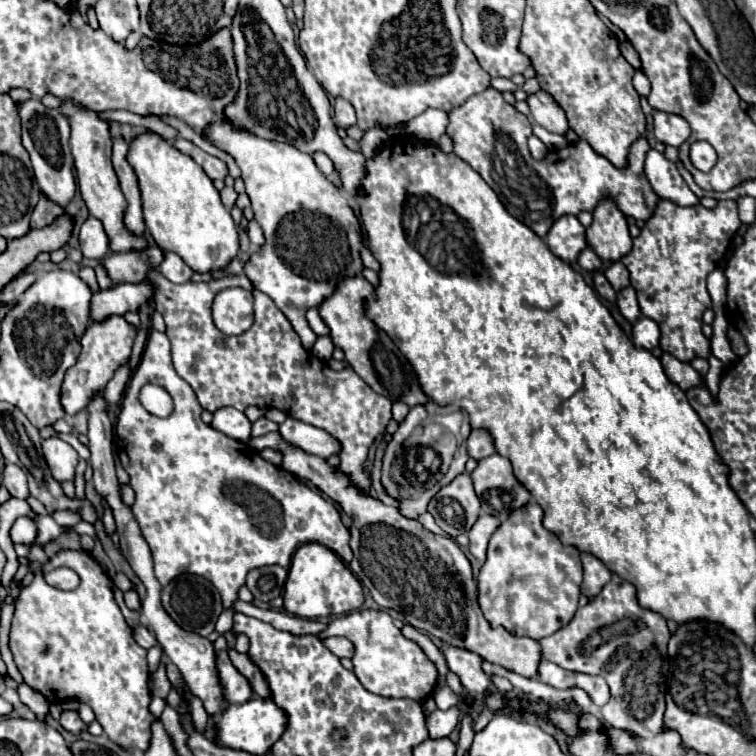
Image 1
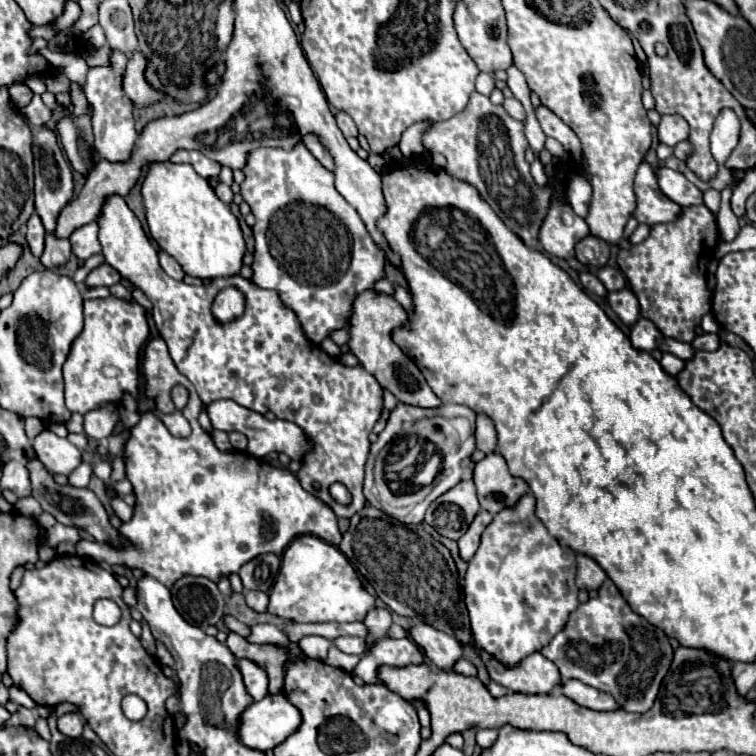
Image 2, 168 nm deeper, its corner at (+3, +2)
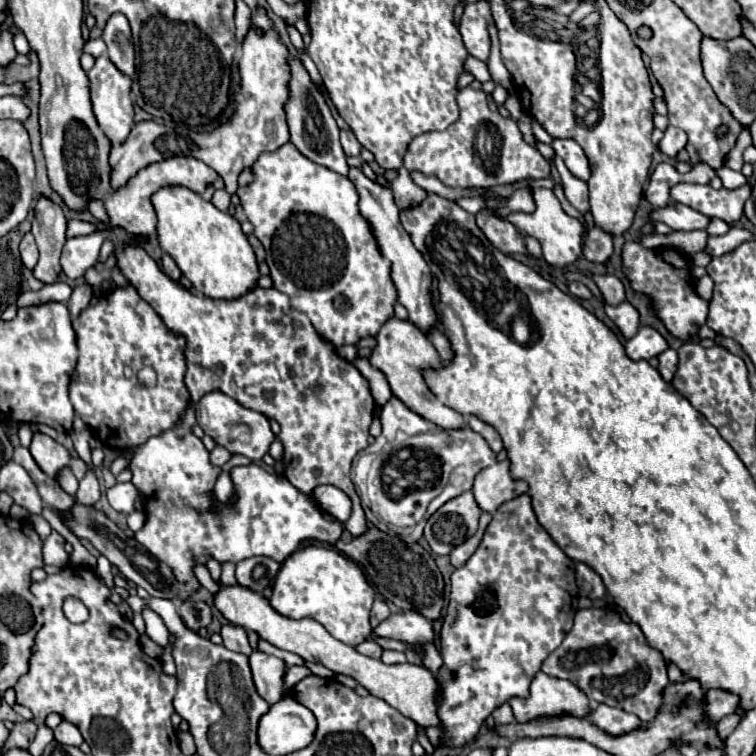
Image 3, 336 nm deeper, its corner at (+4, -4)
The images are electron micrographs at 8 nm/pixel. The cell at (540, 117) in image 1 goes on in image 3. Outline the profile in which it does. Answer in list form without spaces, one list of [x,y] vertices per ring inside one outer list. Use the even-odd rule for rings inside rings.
[[[553,140],[553,150],[557,156],[563,158],[565,166],[569,168],[569,172],[573,176],[577,176],[579,180],[587,182],[591,176],[591,168],[589,168],[589,160],[583,152],[583,148],[575,142],[575,140]]]

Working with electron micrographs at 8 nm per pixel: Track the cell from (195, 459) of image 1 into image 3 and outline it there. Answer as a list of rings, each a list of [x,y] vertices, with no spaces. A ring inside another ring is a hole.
[[[189,406],[181,424],[175,426],[173,430],[163,432],[161,436],[149,438],[143,446],[139,446],[139,450],[133,454],[131,466],[129,466],[133,472],[133,484],[141,494],[145,514],[147,514],[147,522],[145,522],[143,530],[139,530],[135,534],[135,540],[139,544],[143,544],[149,554],[159,558],[167,566],[171,566],[171,570],[175,572],[175,578],[179,582],[179,588],[181,588],[179,590],[181,600],[189,598],[191,592],[195,592],[201,586],[193,574],[193,564],[195,562],[205,564],[207,556],[213,556],[219,562],[227,562],[227,560],[241,562],[251,556],[269,556],[277,562],[283,562],[289,554],[293,554],[297,550],[299,542],[303,542],[303,540],[323,540],[329,544],[335,544],[339,540],[339,536],[343,532],[343,524],[347,522],[352,511],[352,502],[347,494],[343,494],[339,488],[331,485],[317,486],[311,494],[303,494],[285,476],[273,476],[257,464],[237,466],[231,470],[231,480],[233,480],[233,486],[237,492],[235,506],[219,504],[221,512],[213,514],[211,512],[211,506],[215,504],[213,486],[215,486],[217,476],[221,474],[221,468],[213,466],[209,462],[209,452],[205,450],[201,440],[191,434],[193,424],[195,424],[195,412],[193,412],[193,406]],[[323,512],[327,512],[331,516],[331,520],[327,520],[323,516]]]

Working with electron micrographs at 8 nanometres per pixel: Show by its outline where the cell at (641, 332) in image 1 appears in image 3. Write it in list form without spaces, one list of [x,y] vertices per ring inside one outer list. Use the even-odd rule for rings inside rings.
[[[649,326],[639,328],[639,332],[625,344],[625,352],[631,360],[649,360],[653,356],[659,356],[667,348],[669,346],[667,346],[665,338]]]

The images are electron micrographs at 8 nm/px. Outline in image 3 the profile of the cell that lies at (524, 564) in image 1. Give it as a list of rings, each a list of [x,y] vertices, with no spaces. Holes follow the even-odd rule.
[[[521,494],[497,508],[477,552],[451,574],[451,594],[443,616],[439,654],[443,666],[435,674],[439,684],[437,716],[441,728],[441,746],[461,748],[471,742],[483,722],[501,704],[511,698],[527,698],[535,674],[543,660],[563,642],[573,626],[577,612],[577,584],[573,560],[551,540],[537,522],[531,508],[531,496]]]

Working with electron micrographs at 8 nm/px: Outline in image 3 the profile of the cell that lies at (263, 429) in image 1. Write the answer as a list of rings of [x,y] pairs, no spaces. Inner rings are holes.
[[[213,448],[211,452],[209,452],[209,460],[211,460],[211,464],[213,466],[223,466],[225,462],[229,462],[229,454],[227,454],[227,450],[223,450],[223,448]]]

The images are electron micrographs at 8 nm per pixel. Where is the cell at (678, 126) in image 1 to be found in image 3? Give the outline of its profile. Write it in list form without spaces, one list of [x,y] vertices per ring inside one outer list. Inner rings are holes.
[[[669,126],[669,128],[665,130],[663,140],[659,142],[659,148],[661,148],[663,154],[675,158],[677,152],[685,148],[685,144],[687,144],[687,134],[683,134],[683,130],[679,130],[679,128],[675,128],[675,126]]]

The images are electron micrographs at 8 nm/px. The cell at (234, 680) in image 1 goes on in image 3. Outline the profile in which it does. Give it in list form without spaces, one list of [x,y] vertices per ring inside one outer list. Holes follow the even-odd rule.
[[[255,650],[249,656],[249,664],[251,664],[251,672],[253,672],[253,682],[259,690],[259,694],[269,704],[279,702],[289,694],[287,688],[283,686],[283,678],[285,678],[285,672],[287,672],[285,660]]]

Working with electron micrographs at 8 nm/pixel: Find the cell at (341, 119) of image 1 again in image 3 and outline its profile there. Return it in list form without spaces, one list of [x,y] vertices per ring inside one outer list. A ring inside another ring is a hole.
[[[341,130],[341,144],[343,144],[343,150],[345,150],[347,156],[359,156],[361,150],[363,150],[363,146],[359,144],[359,140],[355,138],[353,132]]]

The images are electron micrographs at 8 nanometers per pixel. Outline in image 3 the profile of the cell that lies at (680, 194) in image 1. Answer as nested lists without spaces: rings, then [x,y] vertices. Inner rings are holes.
[[[677,184],[671,188],[671,200],[681,202],[699,210],[709,218],[721,218],[727,224],[737,222],[743,216],[743,204],[751,194],[751,186],[745,184],[741,188],[729,190],[713,190],[709,184]]]

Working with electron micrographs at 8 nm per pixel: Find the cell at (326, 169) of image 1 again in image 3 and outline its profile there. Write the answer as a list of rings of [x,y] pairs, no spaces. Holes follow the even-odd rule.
[[[289,56],[287,60],[289,70],[291,70],[291,80],[289,80],[289,100],[285,102],[285,116],[287,116],[287,124],[289,124],[289,132],[291,132],[291,142],[293,146],[309,160],[313,160],[315,164],[321,164],[337,174],[347,176],[349,174],[349,166],[339,142],[339,128],[335,124],[335,118],[329,110],[329,104],[325,100],[325,96],[319,92],[319,88],[313,84],[309,72],[305,70],[303,62],[297,56]]]

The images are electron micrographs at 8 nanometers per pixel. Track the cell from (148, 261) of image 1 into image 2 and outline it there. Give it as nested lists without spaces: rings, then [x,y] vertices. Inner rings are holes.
[[[100,264],[98,268],[94,268],[88,278],[86,278],[86,286],[112,286],[118,284],[122,280],[122,276],[110,266],[110,264]]]

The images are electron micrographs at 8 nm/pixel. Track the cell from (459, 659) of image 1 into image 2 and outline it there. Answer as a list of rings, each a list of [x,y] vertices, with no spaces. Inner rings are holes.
[[[416,624],[412,628],[410,636],[424,650],[430,664],[436,666],[438,670],[452,672],[454,664],[464,654],[462,646],[458,644],[456,638],[452,638],[452,636],[448,636],[444,632],[436,632],[434,628],[428,628],[428,624]]]

